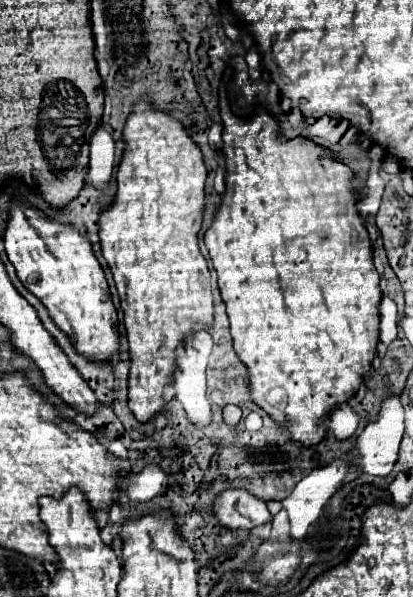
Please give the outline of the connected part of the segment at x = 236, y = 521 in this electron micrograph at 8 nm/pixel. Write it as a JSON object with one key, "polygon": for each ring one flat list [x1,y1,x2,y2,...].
{"polygon":[[244,488,222,492,214,504,214,514,226,528,252,530,254,526,272,522,272,514,266,504]]}

